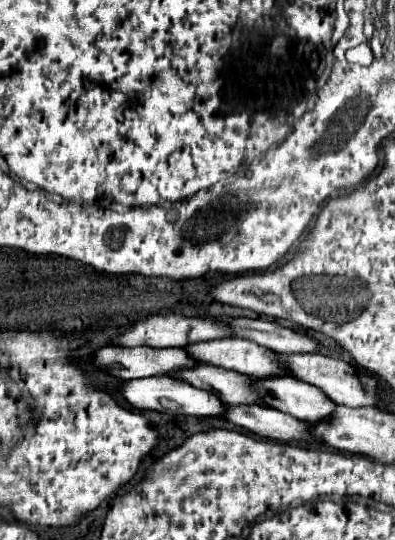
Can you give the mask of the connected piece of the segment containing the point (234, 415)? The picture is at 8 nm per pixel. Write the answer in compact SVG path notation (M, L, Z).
M237 405L227 407L225 419L249 429L251 433L275 441L303 441L303 443L319 443L319 439L311 439L307 435L307 427L303 427L303 421L281 413L271 407L259 407L259 405Z

